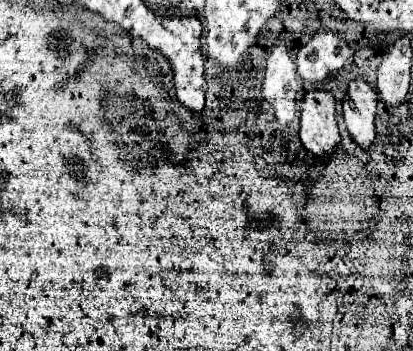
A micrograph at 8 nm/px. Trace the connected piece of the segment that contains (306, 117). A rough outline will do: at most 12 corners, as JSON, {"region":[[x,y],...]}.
{"region":[[307,90],[301,104],[299,136],[321,156],[341,136],[335,98]]}

